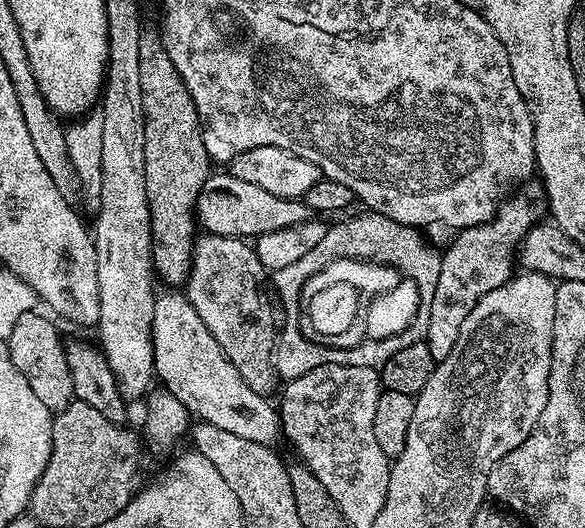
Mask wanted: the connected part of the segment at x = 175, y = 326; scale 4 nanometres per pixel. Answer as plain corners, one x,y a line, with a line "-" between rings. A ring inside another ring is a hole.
173,289
166,292
166,295
158,294
153,304
153,369
156,378
162,379
166,383
162,384
169,393
189,410
190,416
196,417
200,422
227,429
227,433
235,433
235,437
244,437
247,441
277,445
283,439
278,408
274,404
272,407
269,404
272,402
266,396
255,393
255,389
251,389
251,385
247,385
247,381
239,377
239,369
235,369
235,365
227,361
227,357
219,349
219,341
211,337
211,329
203,325
203,317
199,317
184,294

